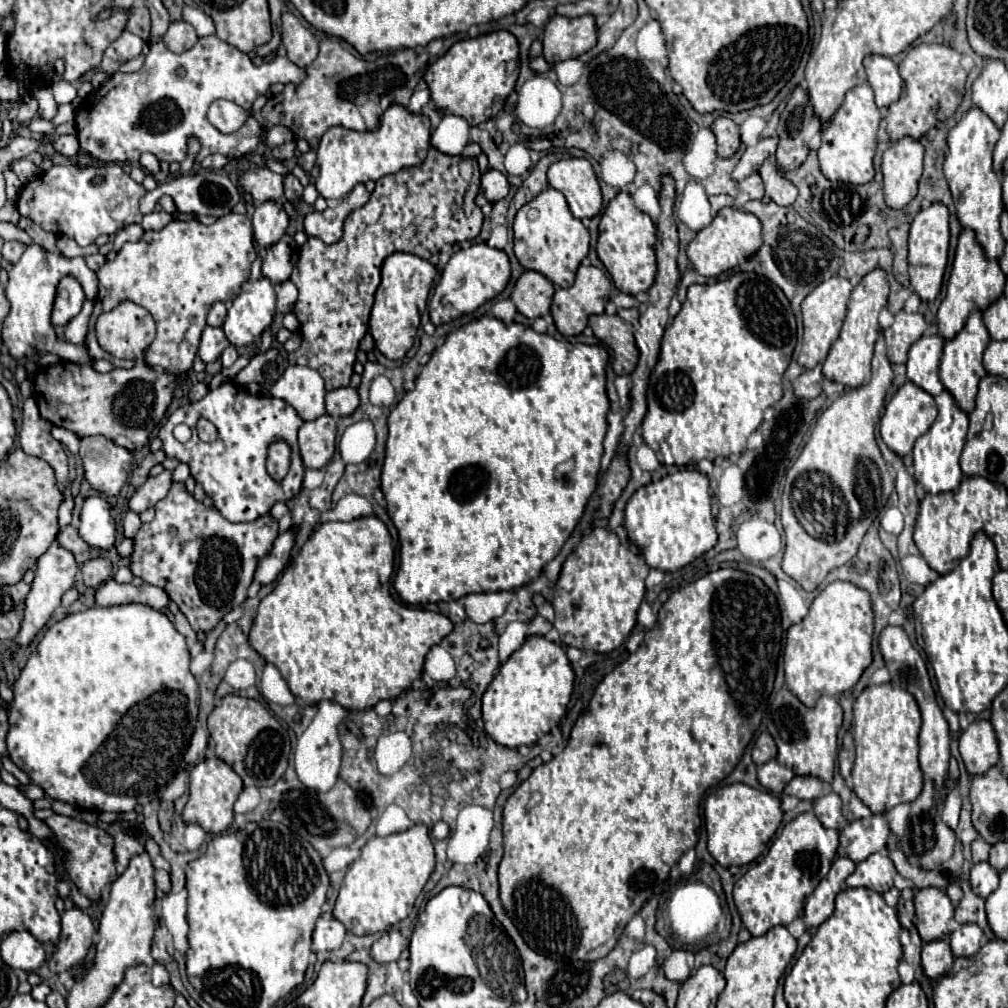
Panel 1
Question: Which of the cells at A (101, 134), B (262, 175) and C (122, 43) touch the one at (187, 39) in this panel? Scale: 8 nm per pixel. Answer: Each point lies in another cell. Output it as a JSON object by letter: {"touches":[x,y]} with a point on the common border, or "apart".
{"A":{"touches":[176,52]},"B":"apart","C":"apart"}

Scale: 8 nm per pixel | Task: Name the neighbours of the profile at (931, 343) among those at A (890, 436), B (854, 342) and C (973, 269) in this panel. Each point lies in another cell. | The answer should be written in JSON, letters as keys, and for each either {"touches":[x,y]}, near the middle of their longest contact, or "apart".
{"A":{"touches":[921,388]},"B":"apart","C":{"touches":[939,334]}}

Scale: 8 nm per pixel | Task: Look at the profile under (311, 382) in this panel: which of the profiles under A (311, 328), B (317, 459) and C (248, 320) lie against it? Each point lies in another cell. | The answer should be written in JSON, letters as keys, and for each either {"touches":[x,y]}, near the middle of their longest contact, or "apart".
{"A":{"touches":[314,369]},"B":{"touches":[315,418]},"C":"apart"}

